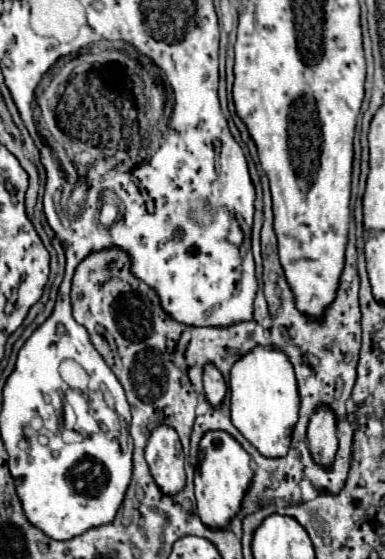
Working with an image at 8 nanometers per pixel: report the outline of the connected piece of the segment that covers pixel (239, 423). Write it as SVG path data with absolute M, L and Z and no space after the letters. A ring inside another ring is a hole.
M256 347L234 363L230 373L230 415L234 427L268 459L288 453L290 435L298 421L298 385L290 359L272 347Z

